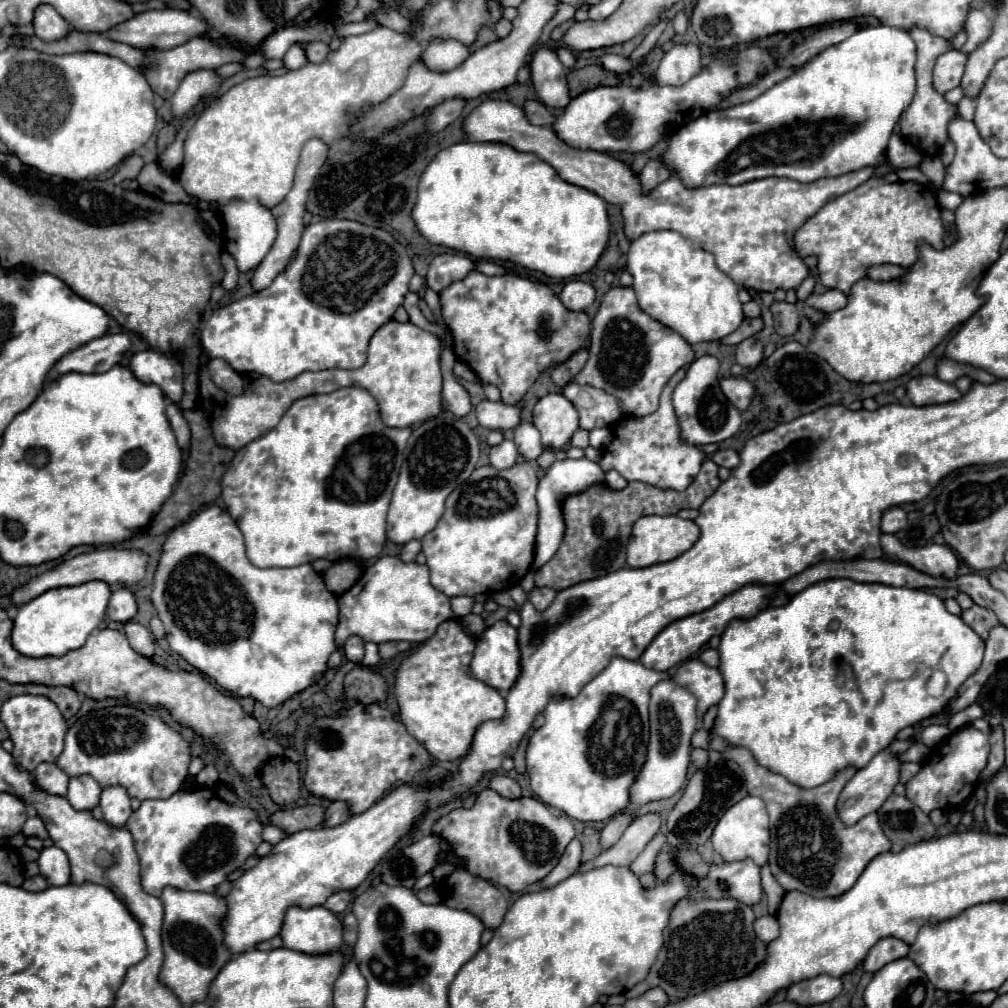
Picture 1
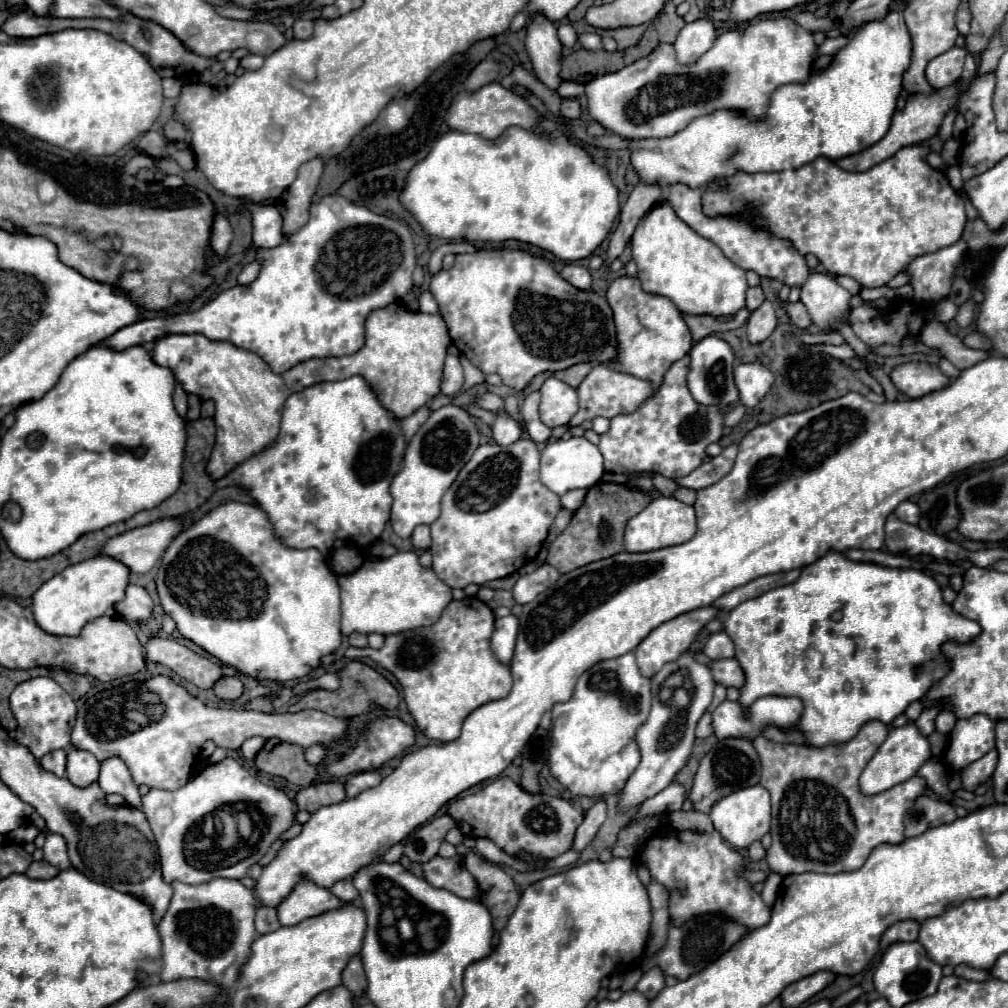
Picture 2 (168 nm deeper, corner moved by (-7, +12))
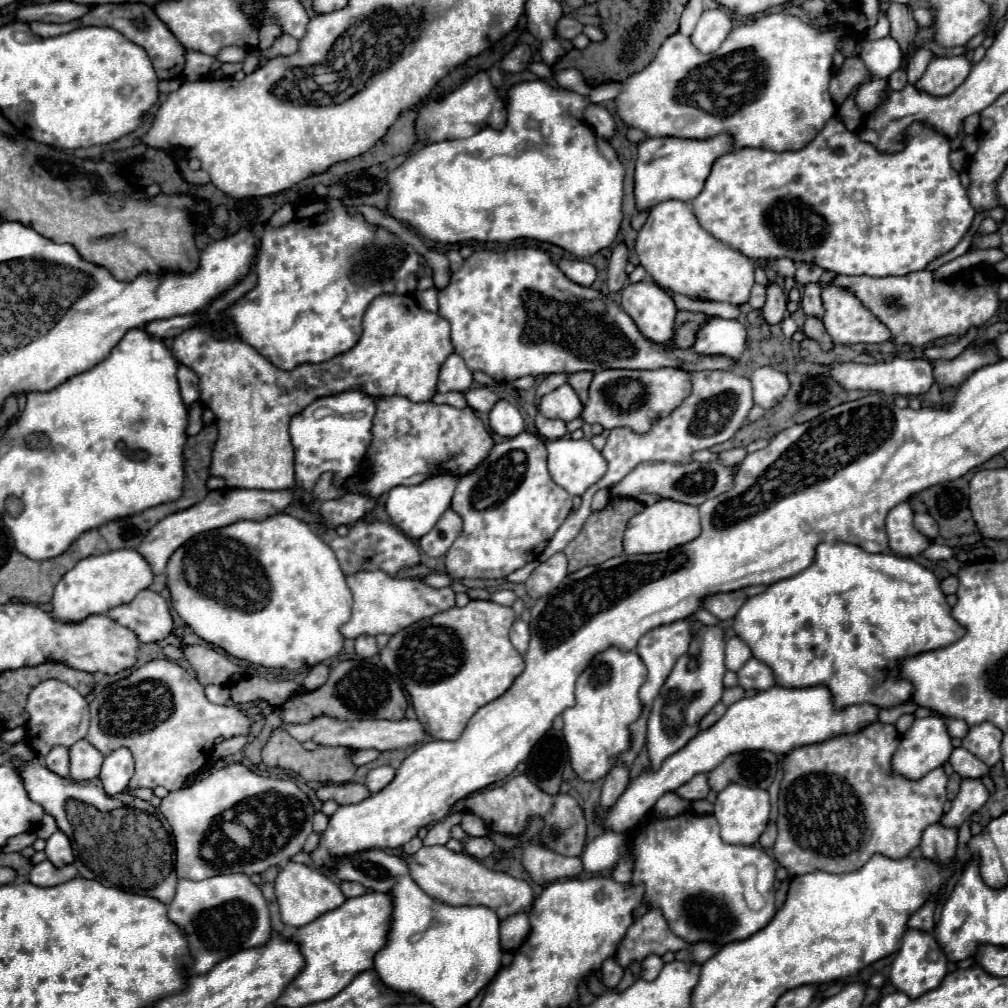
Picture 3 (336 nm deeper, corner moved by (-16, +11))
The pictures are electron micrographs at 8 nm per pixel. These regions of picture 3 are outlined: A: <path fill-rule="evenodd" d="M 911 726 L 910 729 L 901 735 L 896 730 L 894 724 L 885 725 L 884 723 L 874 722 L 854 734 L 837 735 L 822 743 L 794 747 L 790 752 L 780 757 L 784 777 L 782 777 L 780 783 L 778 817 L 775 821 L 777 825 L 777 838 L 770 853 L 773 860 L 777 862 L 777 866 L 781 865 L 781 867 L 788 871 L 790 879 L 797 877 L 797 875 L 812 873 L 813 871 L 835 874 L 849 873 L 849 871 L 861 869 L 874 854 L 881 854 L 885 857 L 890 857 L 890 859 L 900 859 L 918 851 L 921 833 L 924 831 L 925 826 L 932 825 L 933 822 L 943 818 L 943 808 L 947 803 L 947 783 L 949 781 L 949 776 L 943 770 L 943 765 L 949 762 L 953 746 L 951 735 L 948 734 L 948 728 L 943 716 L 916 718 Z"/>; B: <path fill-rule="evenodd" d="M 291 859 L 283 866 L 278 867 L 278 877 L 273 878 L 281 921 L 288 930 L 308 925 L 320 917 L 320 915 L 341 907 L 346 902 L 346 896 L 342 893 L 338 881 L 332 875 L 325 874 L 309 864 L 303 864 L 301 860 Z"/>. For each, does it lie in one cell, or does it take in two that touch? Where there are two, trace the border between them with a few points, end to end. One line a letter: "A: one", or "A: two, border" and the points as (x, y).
A: two, border (901, 735), (890, 759), (890, 770), (894, 774), (915, 780), (937, 766), (942, 768)
B: one

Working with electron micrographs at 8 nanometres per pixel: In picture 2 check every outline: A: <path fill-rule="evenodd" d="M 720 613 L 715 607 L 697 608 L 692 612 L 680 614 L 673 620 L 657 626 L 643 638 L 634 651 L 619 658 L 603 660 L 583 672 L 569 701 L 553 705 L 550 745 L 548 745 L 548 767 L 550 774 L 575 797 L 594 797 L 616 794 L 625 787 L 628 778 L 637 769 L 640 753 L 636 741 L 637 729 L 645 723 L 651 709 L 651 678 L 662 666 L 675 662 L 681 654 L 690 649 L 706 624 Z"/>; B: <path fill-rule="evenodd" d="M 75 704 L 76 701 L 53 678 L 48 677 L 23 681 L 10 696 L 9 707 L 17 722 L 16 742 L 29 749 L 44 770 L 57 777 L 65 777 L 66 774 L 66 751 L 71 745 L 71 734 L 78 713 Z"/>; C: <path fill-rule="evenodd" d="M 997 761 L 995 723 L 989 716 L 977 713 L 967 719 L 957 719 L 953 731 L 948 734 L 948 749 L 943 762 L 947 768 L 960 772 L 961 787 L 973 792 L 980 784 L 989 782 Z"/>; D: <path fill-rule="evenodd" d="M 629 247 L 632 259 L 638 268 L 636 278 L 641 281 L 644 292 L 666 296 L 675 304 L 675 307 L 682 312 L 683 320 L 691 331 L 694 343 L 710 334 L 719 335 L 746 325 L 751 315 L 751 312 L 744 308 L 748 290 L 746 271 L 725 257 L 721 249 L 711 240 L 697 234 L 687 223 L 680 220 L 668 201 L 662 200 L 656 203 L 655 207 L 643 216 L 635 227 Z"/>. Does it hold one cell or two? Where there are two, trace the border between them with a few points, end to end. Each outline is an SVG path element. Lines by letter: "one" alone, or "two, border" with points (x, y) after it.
A: two, border (634, 651), (638, 669), (644, 676), (650, 679)
B: two, border (66, 750), (62, 748), (54, 749), (38, 759)
C: two, border (995, 749), (992, 748), (981, 757), (971, 761), (960, 772)
D: two, border (743, 308), (741, 307), (733, 313), (726, 315), (682, 313)

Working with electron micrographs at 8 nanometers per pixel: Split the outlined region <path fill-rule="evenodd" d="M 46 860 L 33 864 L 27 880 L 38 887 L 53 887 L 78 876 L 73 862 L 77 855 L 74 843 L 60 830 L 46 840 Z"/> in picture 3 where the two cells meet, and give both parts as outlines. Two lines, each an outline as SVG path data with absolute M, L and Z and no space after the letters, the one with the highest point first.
M60 830L46 840L44 851L47 859L58 868L73 864L77 857L74 843Z
M46 858L46 860L41 861L41 863L33 864L32 870L27 876L27 880L38 887L53 887L60 885L60 883L65 883L65 881L70 881L78 876L74 864L66 865L65 867L55 867L53 863Z

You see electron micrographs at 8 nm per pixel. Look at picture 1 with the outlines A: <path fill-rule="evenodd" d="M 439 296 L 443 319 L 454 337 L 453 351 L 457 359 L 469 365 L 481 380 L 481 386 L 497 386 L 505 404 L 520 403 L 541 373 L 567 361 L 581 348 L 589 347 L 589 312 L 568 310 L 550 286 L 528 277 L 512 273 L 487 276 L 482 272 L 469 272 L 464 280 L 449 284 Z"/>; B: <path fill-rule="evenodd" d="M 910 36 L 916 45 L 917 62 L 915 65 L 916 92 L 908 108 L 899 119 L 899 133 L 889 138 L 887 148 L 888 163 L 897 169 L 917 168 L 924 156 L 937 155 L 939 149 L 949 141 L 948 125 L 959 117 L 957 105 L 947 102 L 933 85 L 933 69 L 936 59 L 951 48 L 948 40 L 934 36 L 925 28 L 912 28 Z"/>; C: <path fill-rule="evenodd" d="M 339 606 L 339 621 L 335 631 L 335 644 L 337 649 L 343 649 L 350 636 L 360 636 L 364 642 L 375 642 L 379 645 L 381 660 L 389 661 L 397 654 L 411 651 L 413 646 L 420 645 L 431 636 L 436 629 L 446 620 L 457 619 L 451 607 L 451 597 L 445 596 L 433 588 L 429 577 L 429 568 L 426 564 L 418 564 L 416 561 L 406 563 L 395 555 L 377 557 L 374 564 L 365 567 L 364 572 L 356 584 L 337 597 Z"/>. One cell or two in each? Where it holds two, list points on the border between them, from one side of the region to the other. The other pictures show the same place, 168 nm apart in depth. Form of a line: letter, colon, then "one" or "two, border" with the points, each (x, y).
A: one
B: two, border (898, 134), (907, 141), (910, 141), (924, 155)
C: two, border (379, 645), (382, 641), (405, 640), (412, 647)

